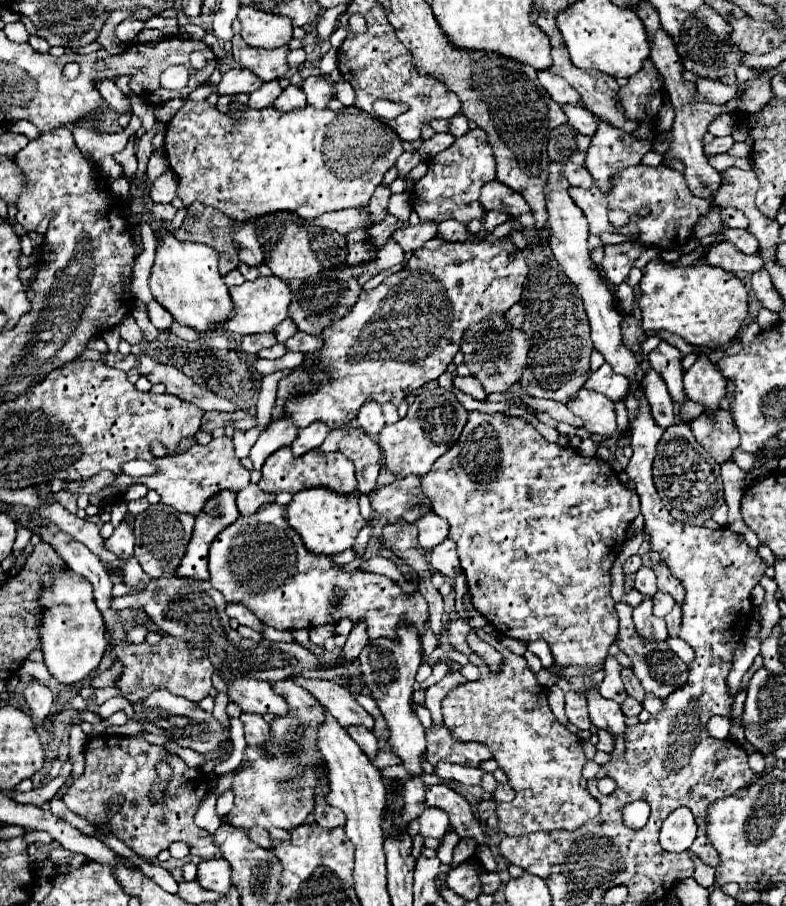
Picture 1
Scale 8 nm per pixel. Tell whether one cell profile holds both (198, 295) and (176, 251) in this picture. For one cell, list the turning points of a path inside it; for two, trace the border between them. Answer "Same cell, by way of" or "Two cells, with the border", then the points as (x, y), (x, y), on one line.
Same cell, by way of (185, 273)

